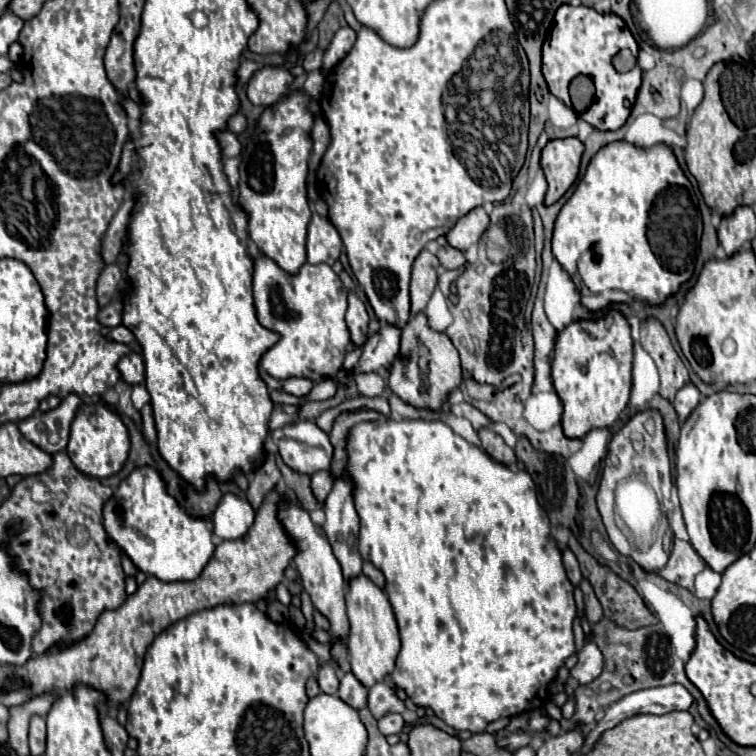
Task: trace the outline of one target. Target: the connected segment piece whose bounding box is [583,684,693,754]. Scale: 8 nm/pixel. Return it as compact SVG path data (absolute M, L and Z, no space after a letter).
M669 684L649 690L637 690L633 694L623 696L621 700L613 702L603 718L595 724L595 728L585 736L583 754L595 748L597 740L603 736L605 730L615 728L623 720L637 716L637 714L667 714L673 710L687 710L691 706L693 698L681 684Z

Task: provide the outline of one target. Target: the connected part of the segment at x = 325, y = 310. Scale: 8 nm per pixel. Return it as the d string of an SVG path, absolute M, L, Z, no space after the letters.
M257 256L253 272L253 298L259 322L281 334L279 342L261 358L261 366L273 378L299 376L311 382L321 382L337 376L351 334L345 322L347 290L331 266L303 264L299 274L291 276L273 260Z

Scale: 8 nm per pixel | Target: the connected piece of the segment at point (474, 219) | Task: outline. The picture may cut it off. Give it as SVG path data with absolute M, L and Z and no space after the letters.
M475 208L475 210L471 210L469 214L465 214L465 216L449 230L449 234L447 234L445 238L447 238L447 242L449 242L453 248L465 252L469 246L473 246L473 244L477 244L477 242L481 240L481 236L483 236L483 232L487 230L487 226L489 226L489 216L487 216L487 212L485 212L483 208Z

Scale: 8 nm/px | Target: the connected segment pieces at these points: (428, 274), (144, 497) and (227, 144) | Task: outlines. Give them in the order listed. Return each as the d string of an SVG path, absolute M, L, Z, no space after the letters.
M421 250L421 254L413 262L411 274L411 314L419 314L427 306L437 286L437 268L437 256L429 250Z
M149 466L133 470L119 484L119 488L113 492L113 496L105 502L105 506L103 506L103 526L105 526L109 542L117 544L117 548L135 564L137 570L141 570L149 576L155 576L163 582L195 580L201 574L201 570L205 568L205 564L209 562L209 558L213 556L213 550L215 550L215 546L211 542L213 524L207 518L189 518L185 514L185 510L181 510L177 506L177 502L167 494L165 482L161 480L161 476Z
M219 132L217 136L219 136L225 158L233 158L233 156L241 154L241 142L233 132Z

